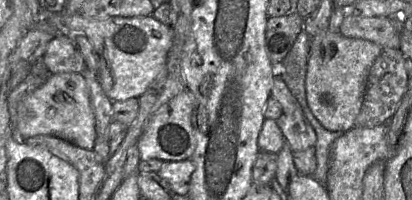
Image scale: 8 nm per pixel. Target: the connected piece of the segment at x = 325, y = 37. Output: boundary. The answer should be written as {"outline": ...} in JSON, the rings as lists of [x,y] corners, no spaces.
{"outline":[[[329,30],[311,40],[305,78],[306,98],[314,117],[327,130],[346,132],[354,127],[370,69],[381,51],[382,48],[372,41],[345,37]]]}

